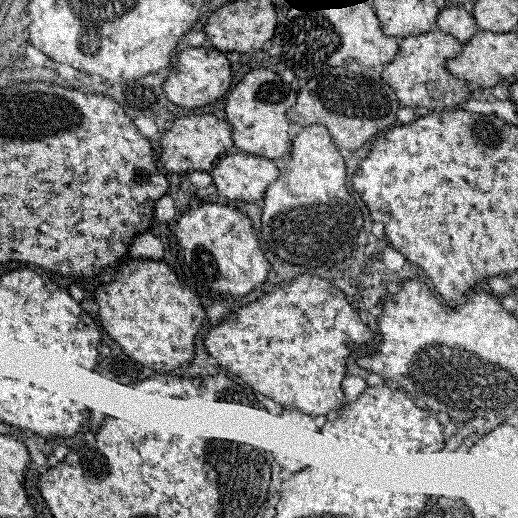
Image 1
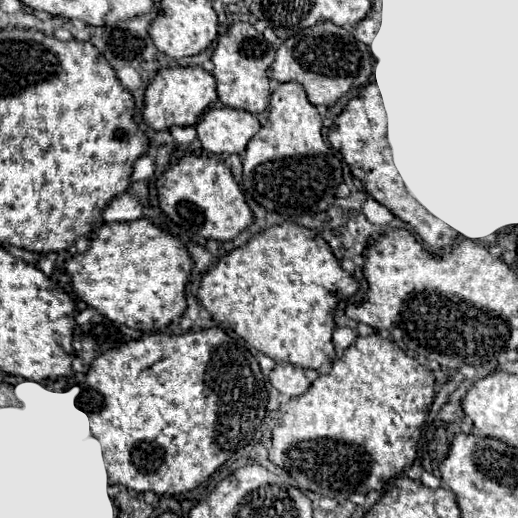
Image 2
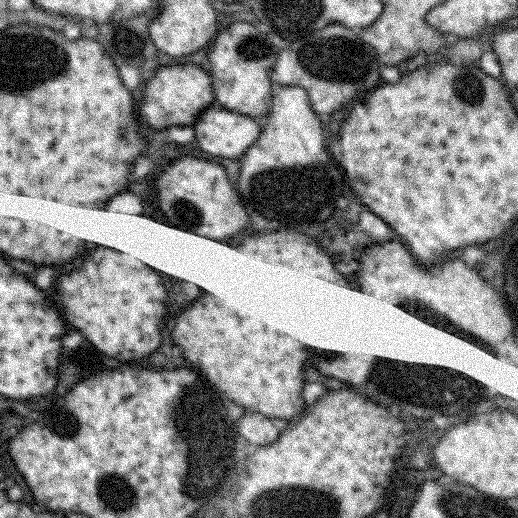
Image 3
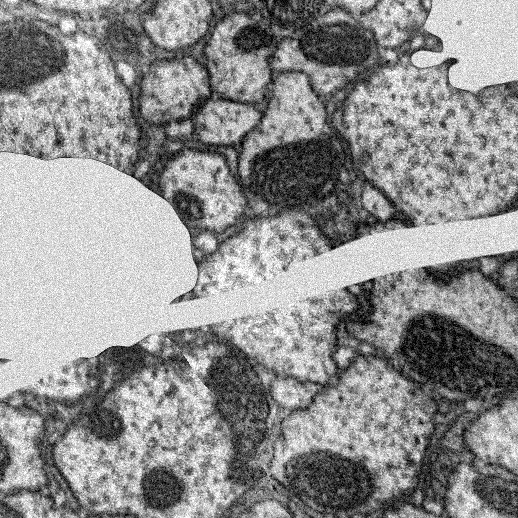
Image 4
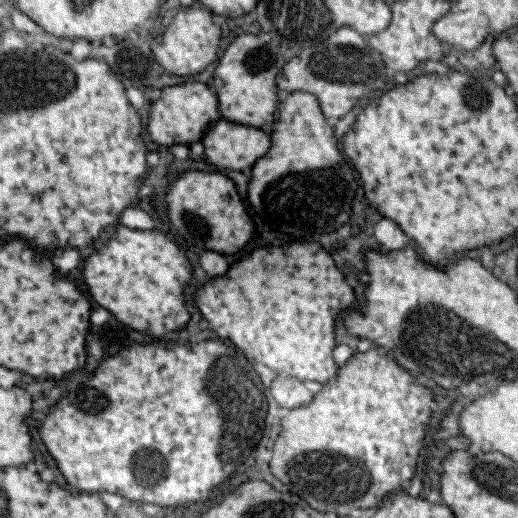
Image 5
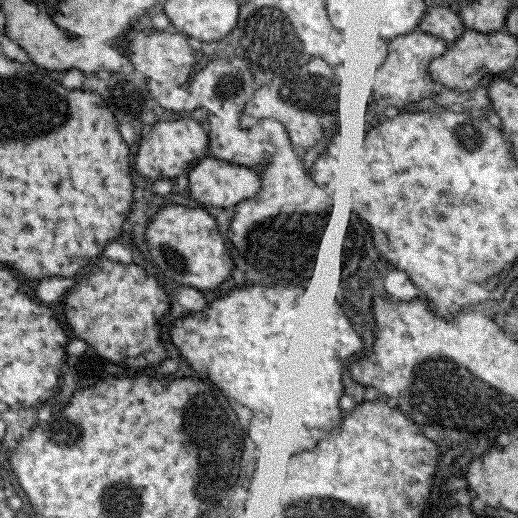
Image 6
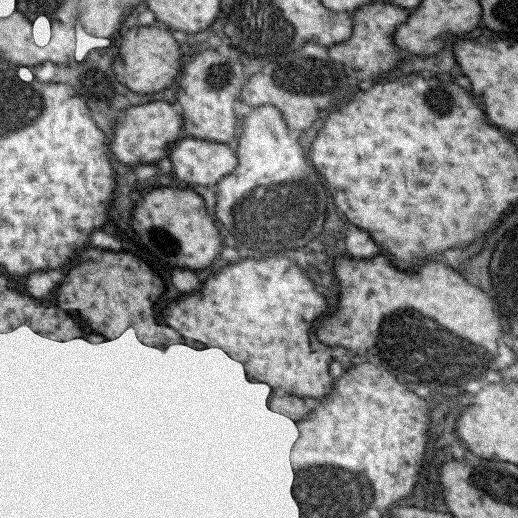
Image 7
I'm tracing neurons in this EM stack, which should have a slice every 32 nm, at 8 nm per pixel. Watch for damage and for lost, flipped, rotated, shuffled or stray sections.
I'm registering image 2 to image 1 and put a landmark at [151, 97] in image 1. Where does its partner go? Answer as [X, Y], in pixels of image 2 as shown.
[138, 43]

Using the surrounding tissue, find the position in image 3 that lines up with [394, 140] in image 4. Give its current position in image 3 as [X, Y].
[391, 164]

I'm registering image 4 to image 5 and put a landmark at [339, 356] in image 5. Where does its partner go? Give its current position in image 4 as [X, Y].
[337, 358]

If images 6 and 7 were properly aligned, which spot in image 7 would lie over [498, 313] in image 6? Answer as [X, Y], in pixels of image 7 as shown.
[461, 262]

